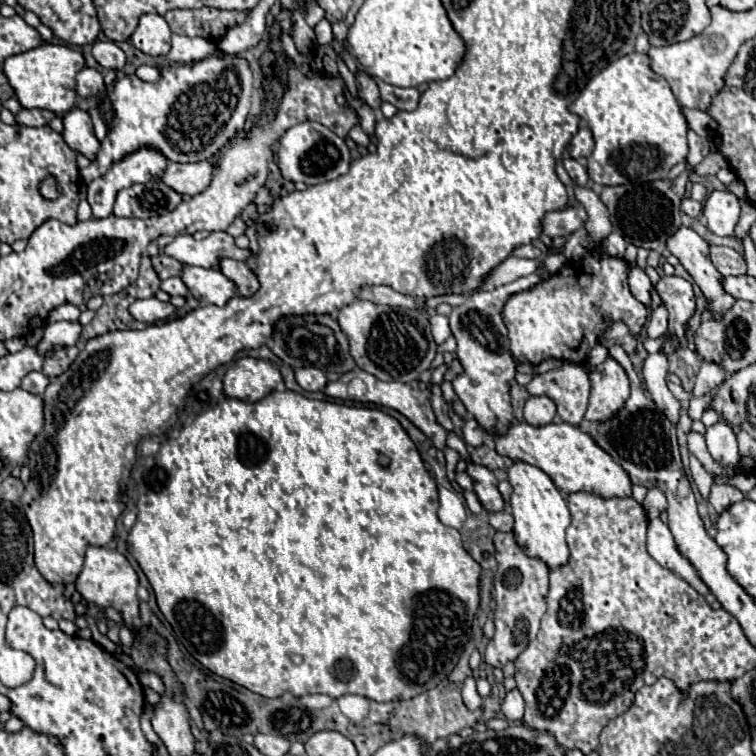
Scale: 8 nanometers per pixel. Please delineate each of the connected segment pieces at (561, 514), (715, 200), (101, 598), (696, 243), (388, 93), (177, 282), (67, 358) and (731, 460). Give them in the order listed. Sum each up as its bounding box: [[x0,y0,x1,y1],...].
[[508,461,570,569],[704,191,740,237],[76,545,138,627],[666,227,734,317],[378,81,420,111],[160,277,188,297],[42,347,78,379],[706,421,740,467]]

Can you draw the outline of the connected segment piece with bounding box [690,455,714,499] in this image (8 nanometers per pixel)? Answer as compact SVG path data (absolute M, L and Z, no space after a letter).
M690 455L690 471L692 471L694 483L696 483L698 489L700 489L700 495L702 495L704 499L708 499L710 487L714 485L714 477L700 465L700 461L698 461L694 455Z

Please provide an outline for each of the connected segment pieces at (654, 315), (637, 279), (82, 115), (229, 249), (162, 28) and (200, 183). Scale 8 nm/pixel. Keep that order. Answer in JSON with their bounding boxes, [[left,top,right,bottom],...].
[[646,303,668,339],[630,265,652,307],[64,109,100,161],[164,231,250,267],[130,15,170,55],[162,161,214,195]]

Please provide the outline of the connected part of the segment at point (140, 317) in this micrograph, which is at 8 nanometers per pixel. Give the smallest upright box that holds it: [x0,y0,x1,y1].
[130,297,176,323]

